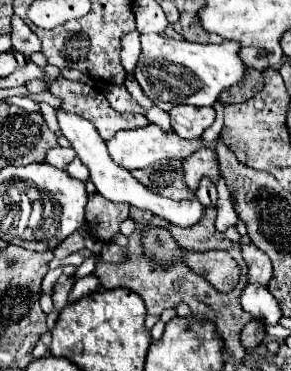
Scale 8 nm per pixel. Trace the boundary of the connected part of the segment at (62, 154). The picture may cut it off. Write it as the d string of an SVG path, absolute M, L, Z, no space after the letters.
M55 147L53 151L47 153L47 163L57 167L57 169L65 169L69 161L73 161L77 155L75 151L69 147L69 149L63 149L63 147Z

